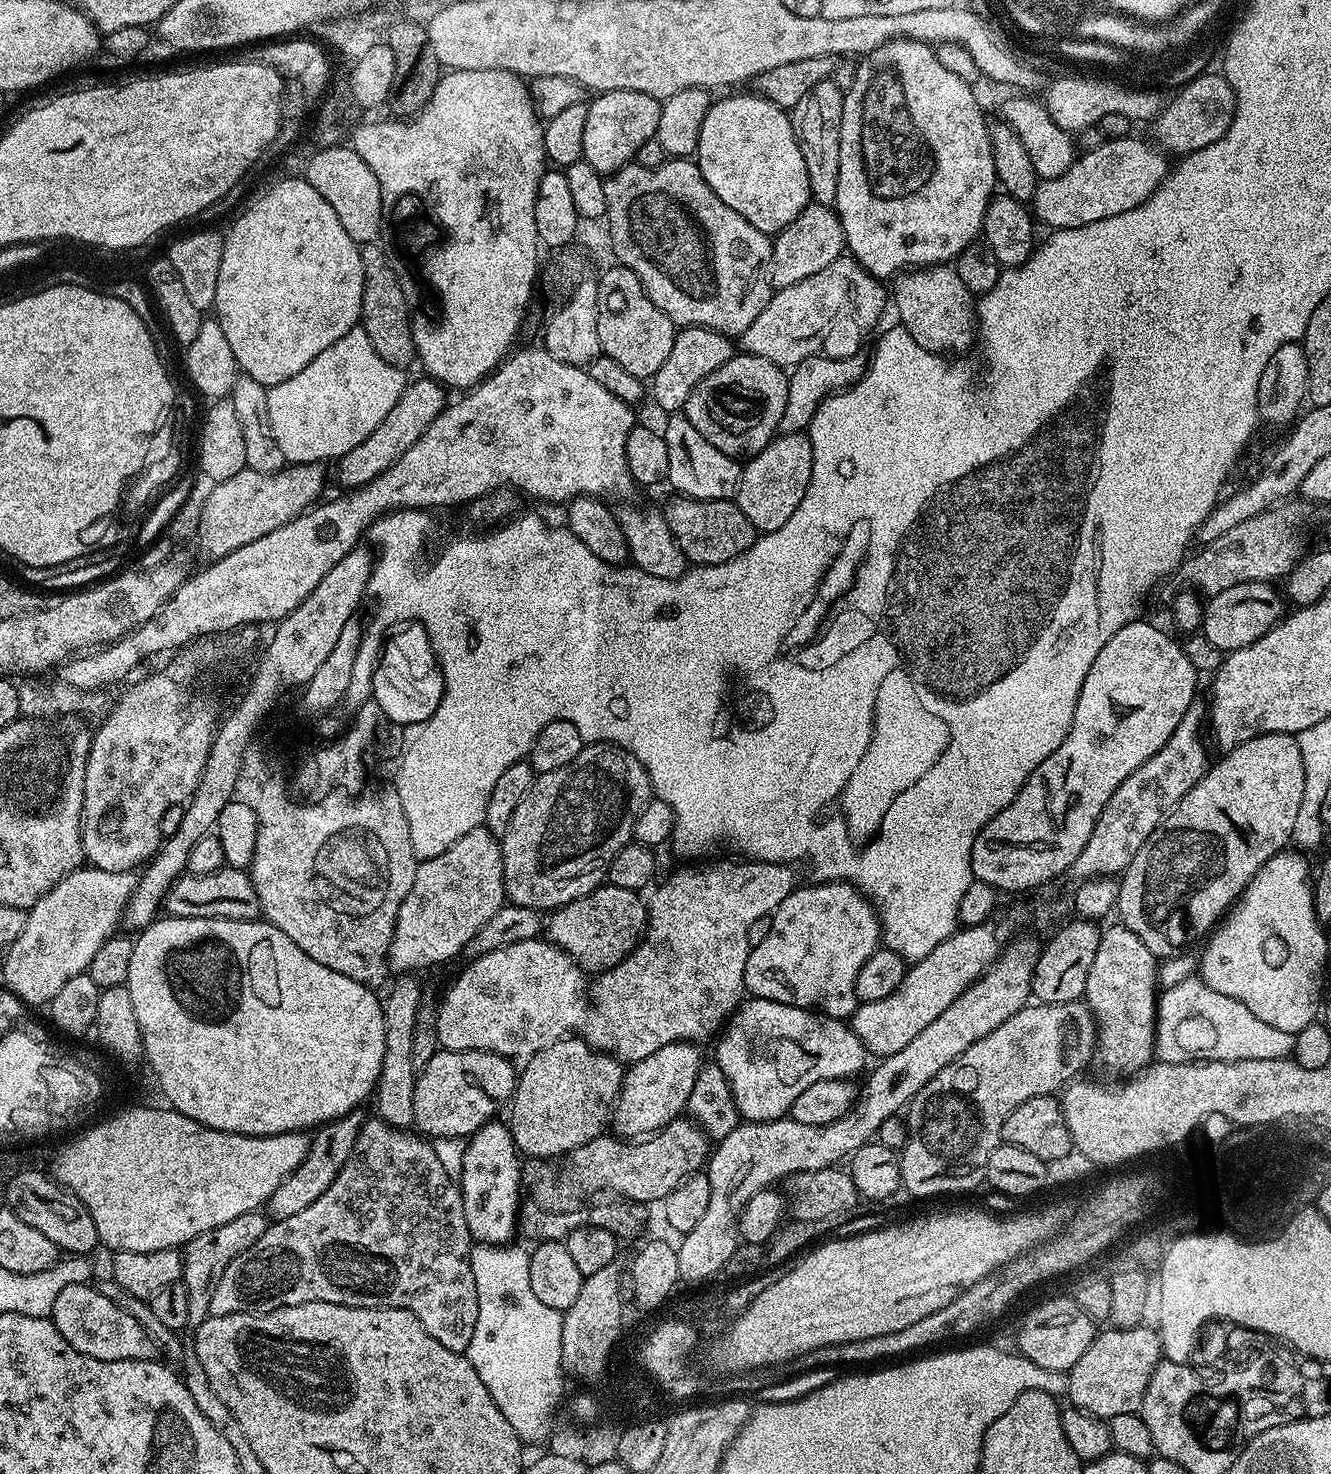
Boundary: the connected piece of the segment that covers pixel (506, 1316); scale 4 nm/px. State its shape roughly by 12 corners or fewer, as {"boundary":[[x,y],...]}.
{"boundary":[[473,1247],[466,1355],[525,1445],[564,1396],[562,1322],[530,1255]]}

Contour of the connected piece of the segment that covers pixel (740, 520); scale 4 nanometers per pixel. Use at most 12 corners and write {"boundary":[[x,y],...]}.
{"boundary":[[677,495],[662,513],[692,566],[730,562],[758,535],[735,499]]}

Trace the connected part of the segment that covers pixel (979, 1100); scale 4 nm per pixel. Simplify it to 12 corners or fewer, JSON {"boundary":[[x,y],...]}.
{"boundary":[[1083,999],[1032,1002],[906,1105],[912,1196],[983,1185],[1006,1118],[1092,1062]]}

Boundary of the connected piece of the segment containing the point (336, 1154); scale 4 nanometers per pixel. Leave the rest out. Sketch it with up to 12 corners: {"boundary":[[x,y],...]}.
{"boundary":[[365,1113],[315,1129],[308,1153],[270,1194],[273,1221],[318,1202],[356,1145]]}

